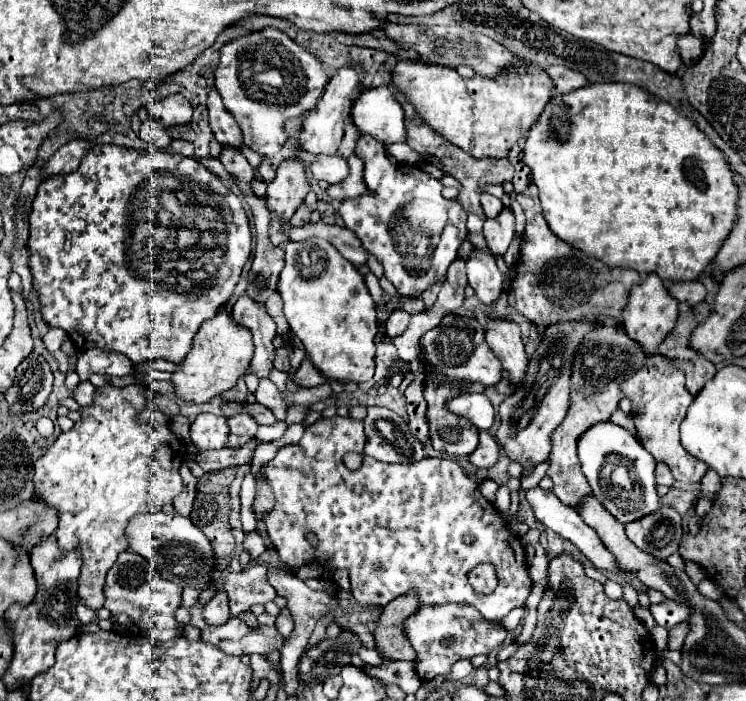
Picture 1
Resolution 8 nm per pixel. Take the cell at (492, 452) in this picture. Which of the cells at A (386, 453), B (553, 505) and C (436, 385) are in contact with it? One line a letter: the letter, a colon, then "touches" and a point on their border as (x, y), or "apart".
A: apart
B: apart
C: touches (477, 443)

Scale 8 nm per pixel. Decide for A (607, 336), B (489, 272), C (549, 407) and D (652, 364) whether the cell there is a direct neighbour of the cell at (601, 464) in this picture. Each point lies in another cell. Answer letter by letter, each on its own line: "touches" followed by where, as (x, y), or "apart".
A: touches (578, 456)
B: apart
C: apart
D: touches (646, 450)

